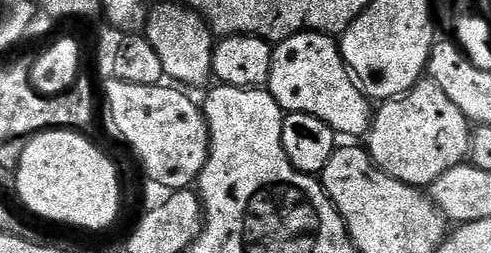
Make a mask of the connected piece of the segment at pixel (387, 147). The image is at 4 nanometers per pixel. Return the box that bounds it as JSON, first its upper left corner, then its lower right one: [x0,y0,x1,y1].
[365,78,472,189]

